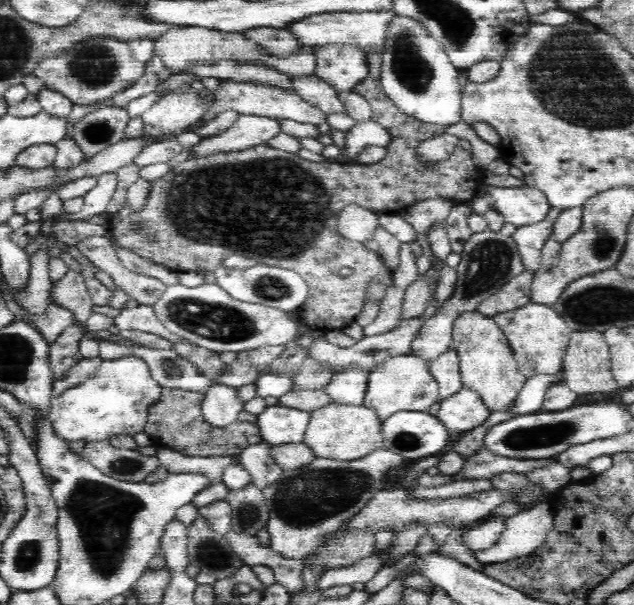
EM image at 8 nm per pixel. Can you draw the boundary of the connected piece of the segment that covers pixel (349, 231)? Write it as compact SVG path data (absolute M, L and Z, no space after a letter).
M350 203L338 215L338 233L342 237L362 244L373 239L375 229L379 225L379 212L364 209L362 206Z

